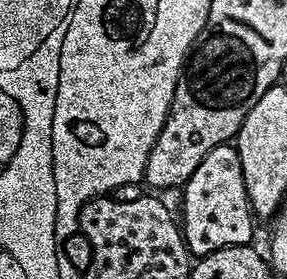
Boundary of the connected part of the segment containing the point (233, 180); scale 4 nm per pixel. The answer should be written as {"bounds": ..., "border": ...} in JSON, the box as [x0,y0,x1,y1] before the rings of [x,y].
{"bounds":[179,143,253,258],"border":[[[232,143],[207,150],[207,158],[199,162],[195,174],[183,186],[179,227],[190,257],[200,258],[227,246],[253,244],[253,207],[247,198],[247,186],[243,182],[243,166]]]}

